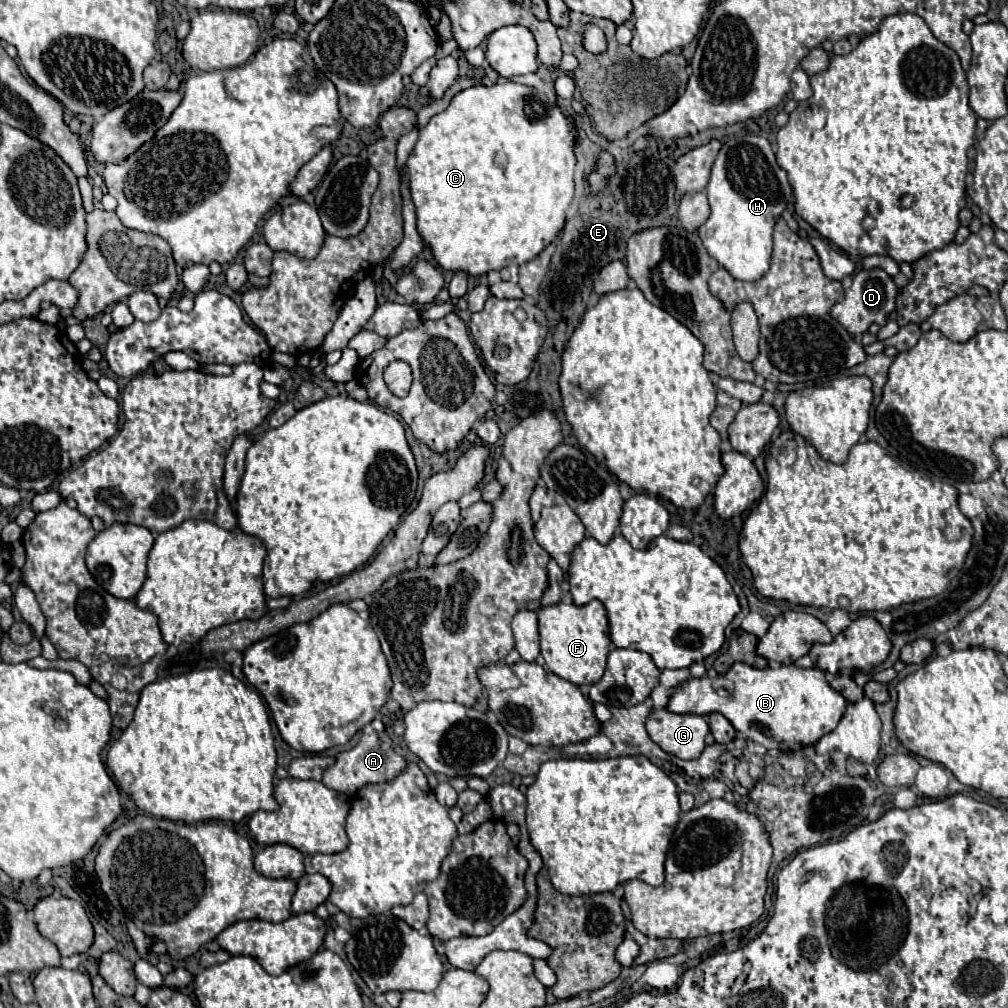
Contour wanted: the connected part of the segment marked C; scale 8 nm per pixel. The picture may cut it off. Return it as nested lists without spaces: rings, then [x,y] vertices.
[[[498,82],[494,86],[474,86],[468,90],[458,92],[450,106],[432,116],[430,122],[420,130],[420,138],[408,158],[408,180],[410,180],[410,192],[412,192],[412,202],[416,206],[416,228],[422,238],[422,242],[430,248],[434,260],[440,264],[442,270],[446,272],[466,272],[468,276],[482,276],[490,270],[502,270],[512,264],[524,264],[538,256],[560,232],[564,226],[564,214],[568,206],[572,204],[574,198],[574,142],[576,142],[576,132],[570,120],[564,116],[562,108],[550,104],[546,94],[538,92],[536,88],[516,84],[516,82]]]

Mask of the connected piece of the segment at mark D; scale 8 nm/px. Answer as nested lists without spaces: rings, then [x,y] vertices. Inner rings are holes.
[[[880,268],[872,270],[860,270],[854,276],[852,286],[846,290],[846,296],[842,302],[836,302],[832,308],[832,316],[850,332],[850,334],[862,334],[870,328],[870,324],[884,326],[888,322],[888,316],[896,310],[896,298],[900,290],[894,284],[894,280]]]

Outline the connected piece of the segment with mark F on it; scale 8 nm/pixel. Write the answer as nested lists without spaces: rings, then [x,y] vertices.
[[[592,600],[586,606],[560,602],[556,606],[542,608],[538,612],[538,626],[542,658],[550,672],[568,682],[574,682],[576,686],[594,684],[602,678],[606,670],[606,656],[610,652],[612,642],[608,636],[606,608],[598,600]]]

